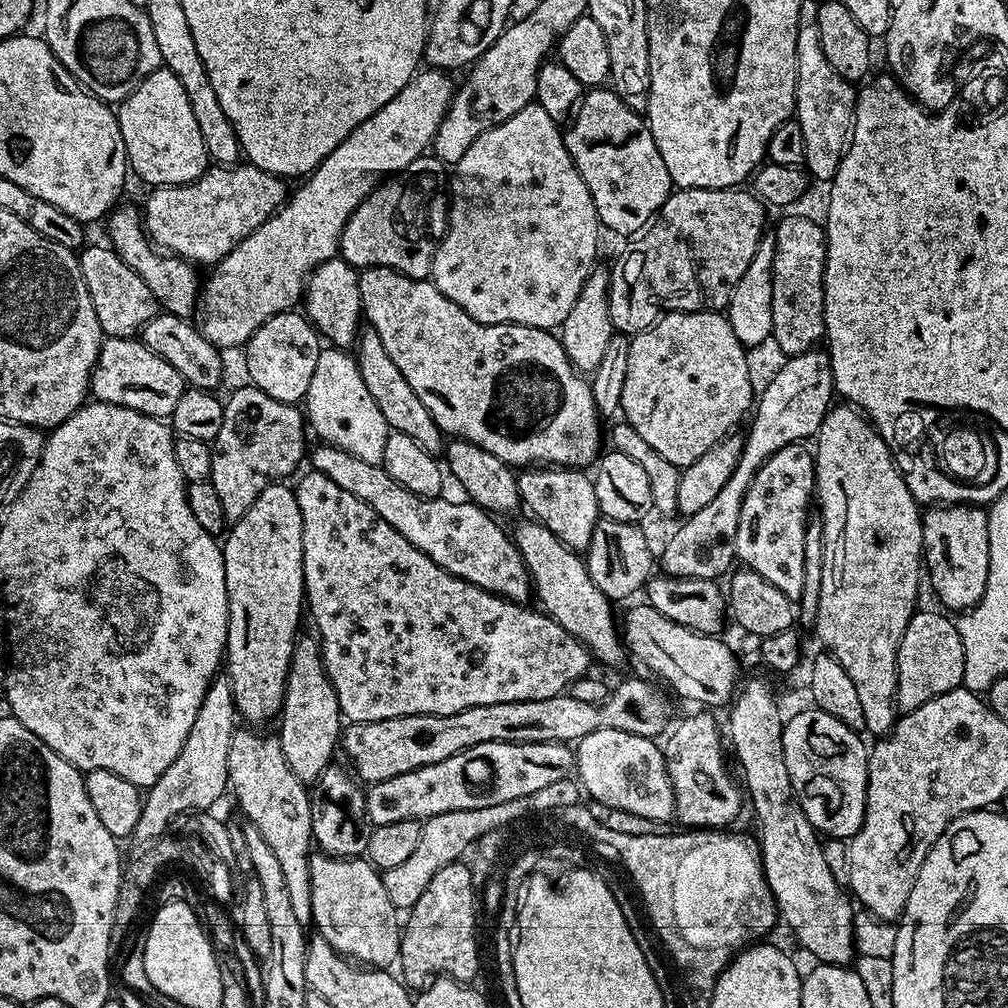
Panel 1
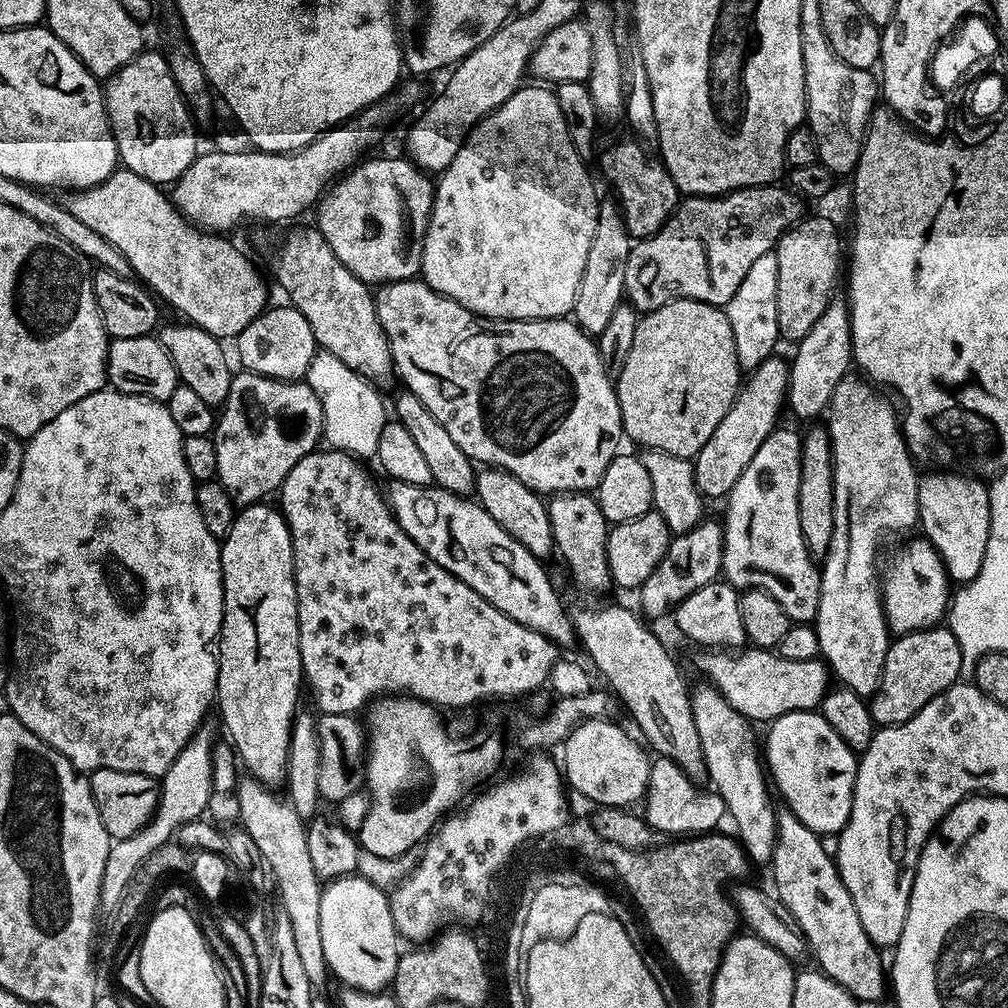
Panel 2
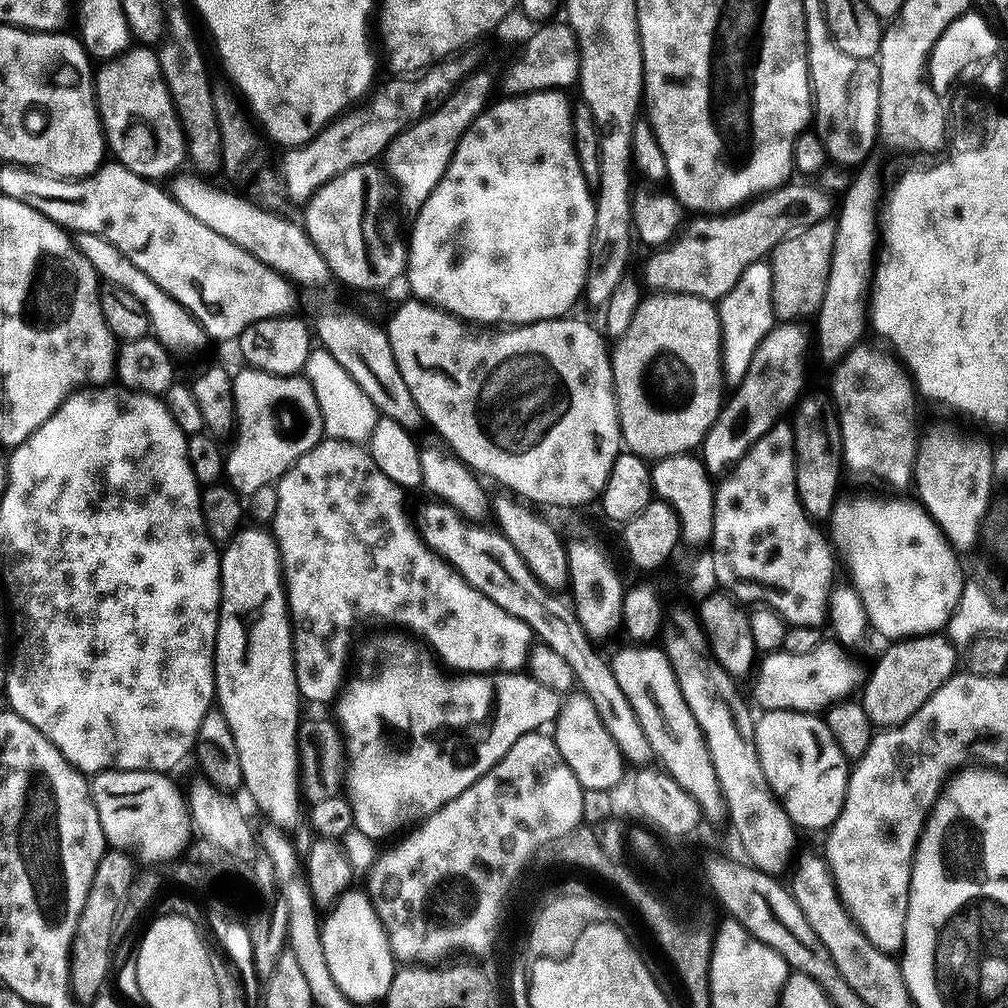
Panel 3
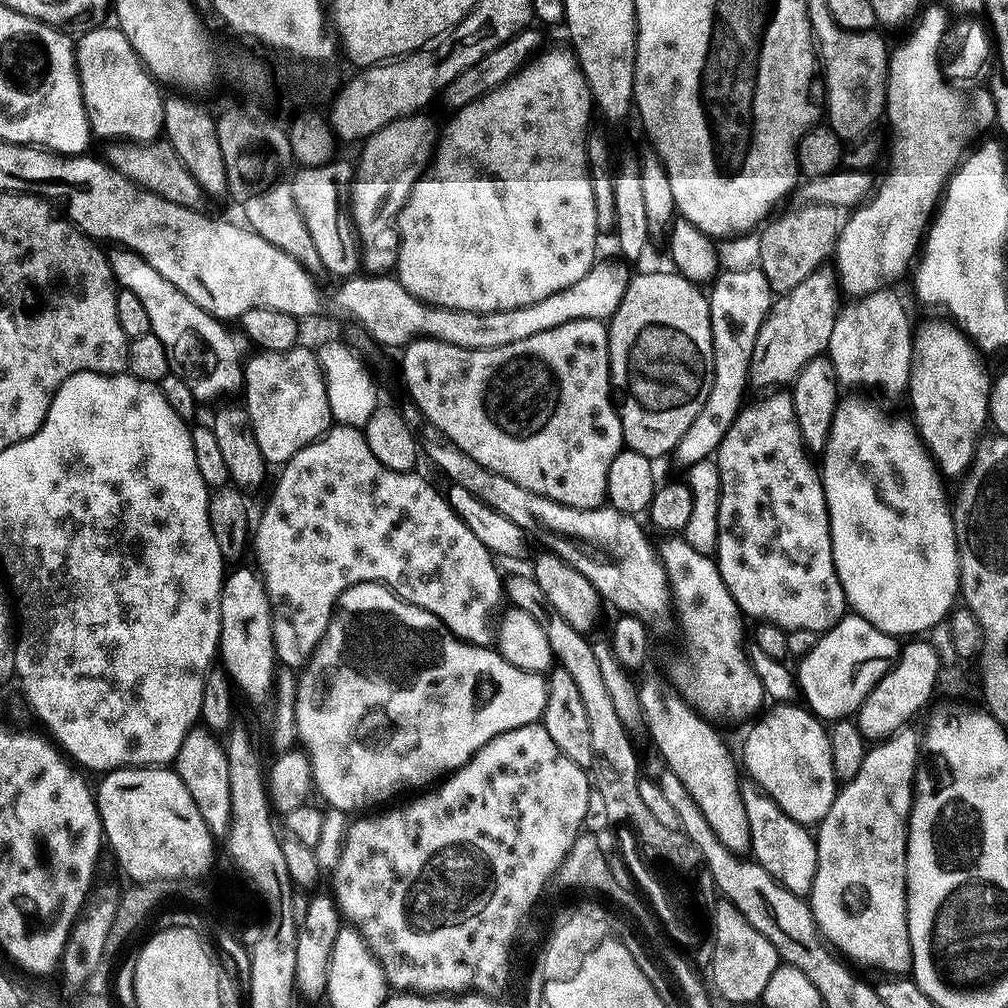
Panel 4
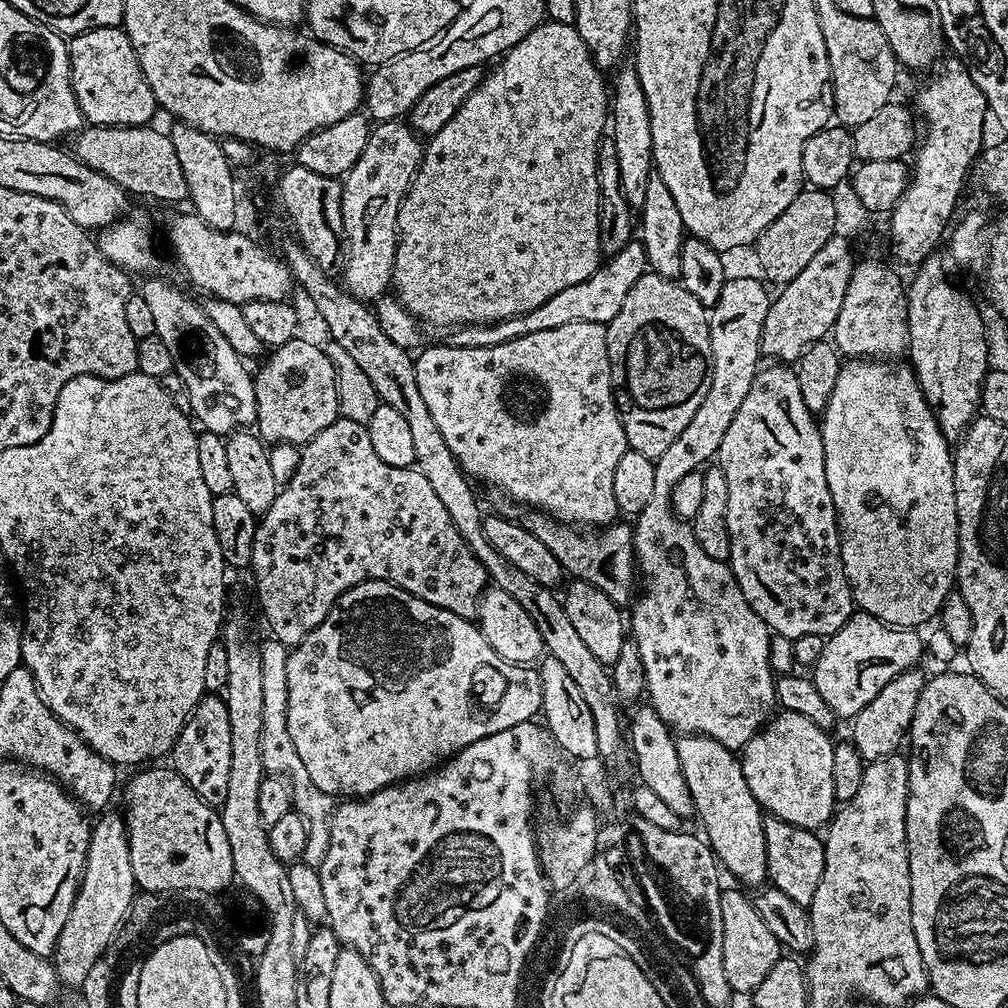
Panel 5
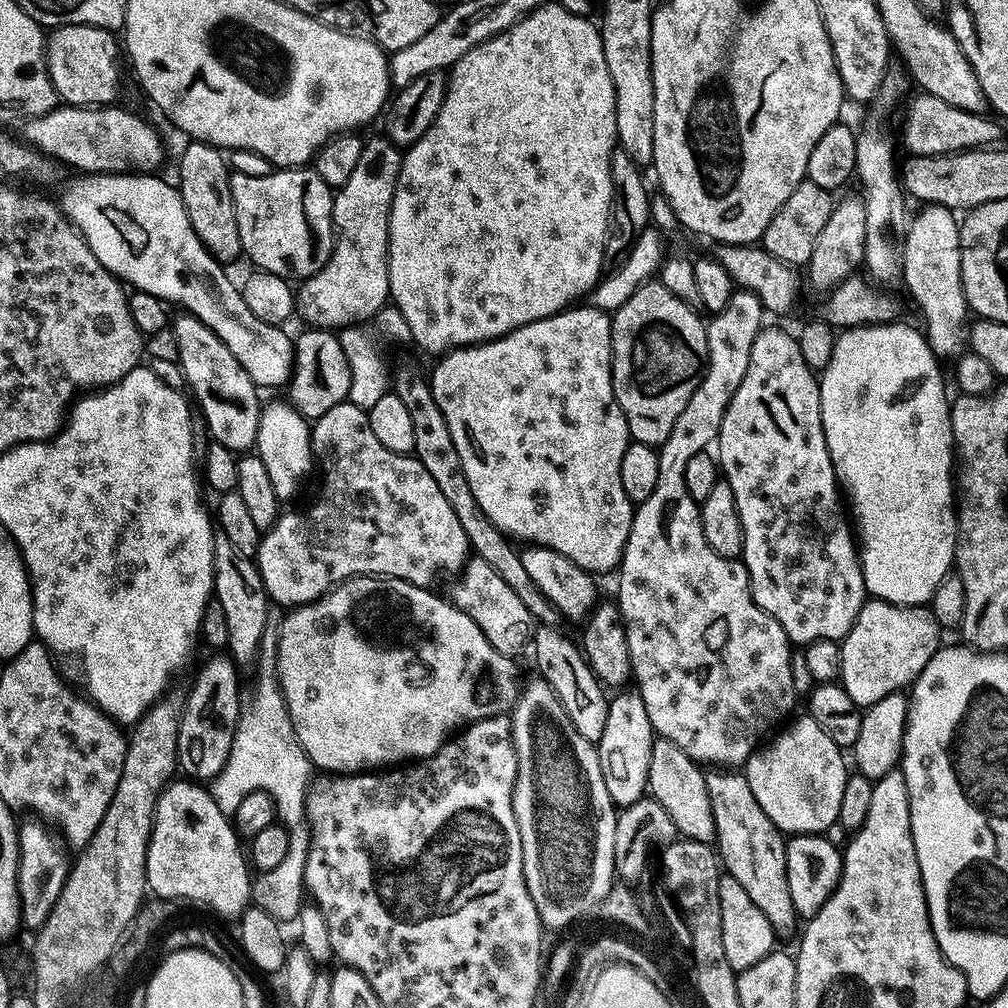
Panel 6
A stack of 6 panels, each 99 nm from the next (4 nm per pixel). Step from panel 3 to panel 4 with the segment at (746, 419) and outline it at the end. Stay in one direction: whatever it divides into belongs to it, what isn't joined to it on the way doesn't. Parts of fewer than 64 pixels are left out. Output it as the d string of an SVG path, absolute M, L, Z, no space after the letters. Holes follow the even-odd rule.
M825 266L773 301L751 352L748 383L753 389L789 385L808 361L827 351L838 317L838 298L835 273Z

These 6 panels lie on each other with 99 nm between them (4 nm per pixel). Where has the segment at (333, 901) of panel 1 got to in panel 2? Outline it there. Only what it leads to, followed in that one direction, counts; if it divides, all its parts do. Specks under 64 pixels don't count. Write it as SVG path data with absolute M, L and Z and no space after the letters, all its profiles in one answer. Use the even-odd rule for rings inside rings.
M353 874L350 876L340 876L337 880L329 880L323 885L322 888L322 902L320 903L320 909L322 910L322 950L326 954L326 962L328 963L329 973L333 977L336 976L341 981L341 985L357 988L359 992L371 992L373 994L380 994L385 991L391 985L394 974L396 973L396 967L400 961L402 955L402 947L400 948L401 941L396 934L396 927L394 926L394 918L390 914L390 906L388 905L389 893L385 889L379 888L376 885L372 885L368 880L364 880L359 874Z

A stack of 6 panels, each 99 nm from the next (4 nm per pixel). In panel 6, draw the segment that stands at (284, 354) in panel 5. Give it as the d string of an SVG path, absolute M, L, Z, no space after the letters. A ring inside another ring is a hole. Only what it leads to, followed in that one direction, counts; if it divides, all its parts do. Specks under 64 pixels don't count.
M309 327L294 340L294 359L292 362L292 378L286 385L286 393L291 407L301 417L309 416L315 422L330 406L338 406L348 400L350 390L350 362L346 358L346 350L340 345L339 335L335 331Z

